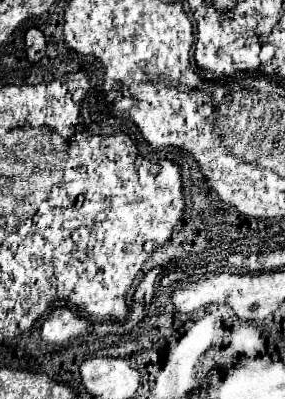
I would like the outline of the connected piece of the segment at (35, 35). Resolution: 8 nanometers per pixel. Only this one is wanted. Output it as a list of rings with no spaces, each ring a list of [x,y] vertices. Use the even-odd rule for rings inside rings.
[[[29,29],[25,33],[25,51],[31,63],[37,63],[45,53],[45,37],[39,29]]]

